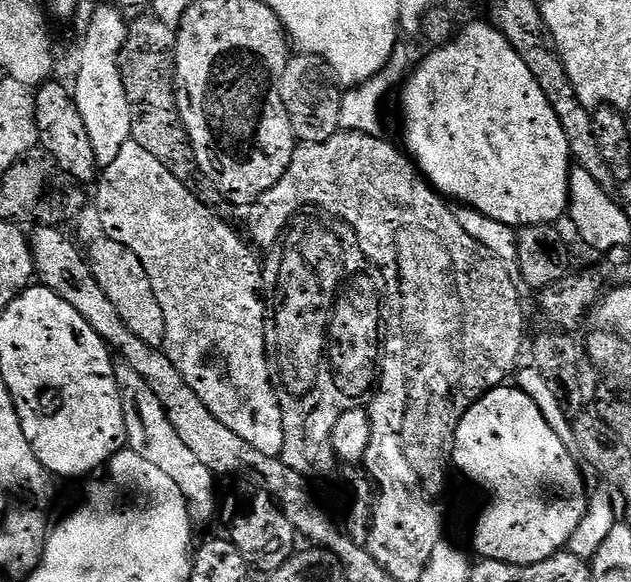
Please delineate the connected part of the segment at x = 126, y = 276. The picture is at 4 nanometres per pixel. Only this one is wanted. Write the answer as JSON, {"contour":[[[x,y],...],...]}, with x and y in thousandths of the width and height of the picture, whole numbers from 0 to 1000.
{"contour":[[[166,407],[139,424],[139,450],[152,483],[158,483],[158,497],[165,497],[171,517],[190,538],[190,552],[228,586],[228,593],[255,598],[263,588],[260,565],[260,536],[254,533],[254,517],[247,517],[247,502],[241,497],[241,483],[235,483],[235,469],[228,469],[228,455],[222,455],[222,442],[203,428],[203,421],[190,421],[190,414],[177,414]]]}

